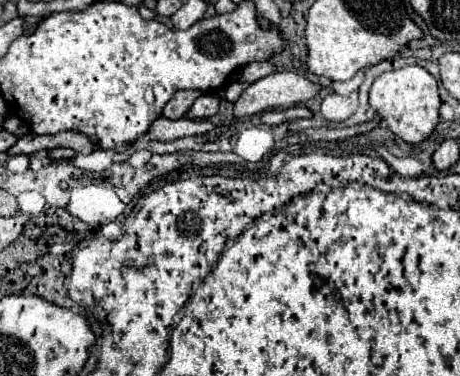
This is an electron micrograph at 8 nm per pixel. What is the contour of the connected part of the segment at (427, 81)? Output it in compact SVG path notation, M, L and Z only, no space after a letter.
M406 65L396 71L382 73L370 87L368 101L370 101L372 109L388 123L390 131L394 131L406 143L420 143L420 141L428 139L440 119L440 115L438 115L438 109L440 109L438 83L420 65Z

